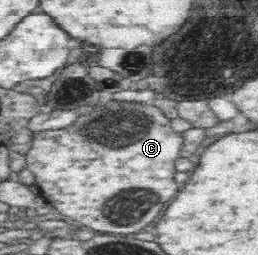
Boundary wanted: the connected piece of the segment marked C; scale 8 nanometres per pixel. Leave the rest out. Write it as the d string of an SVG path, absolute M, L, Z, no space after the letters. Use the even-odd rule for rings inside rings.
M112 101L107 106L84 106L78 111L76 120L70 126L34 135L32 148L26 154L26 168L36 177L35 184L40 189L40 195L53 210L58 211L61 218L98 232L135 235L161 213L173 196L177 196L180 186L176 184L174 175L177 172L176 160L180 158L184 142L183 134L172 130L171 119L164 116L164 112L152 102ZM92 140L112 148L100 150Z

